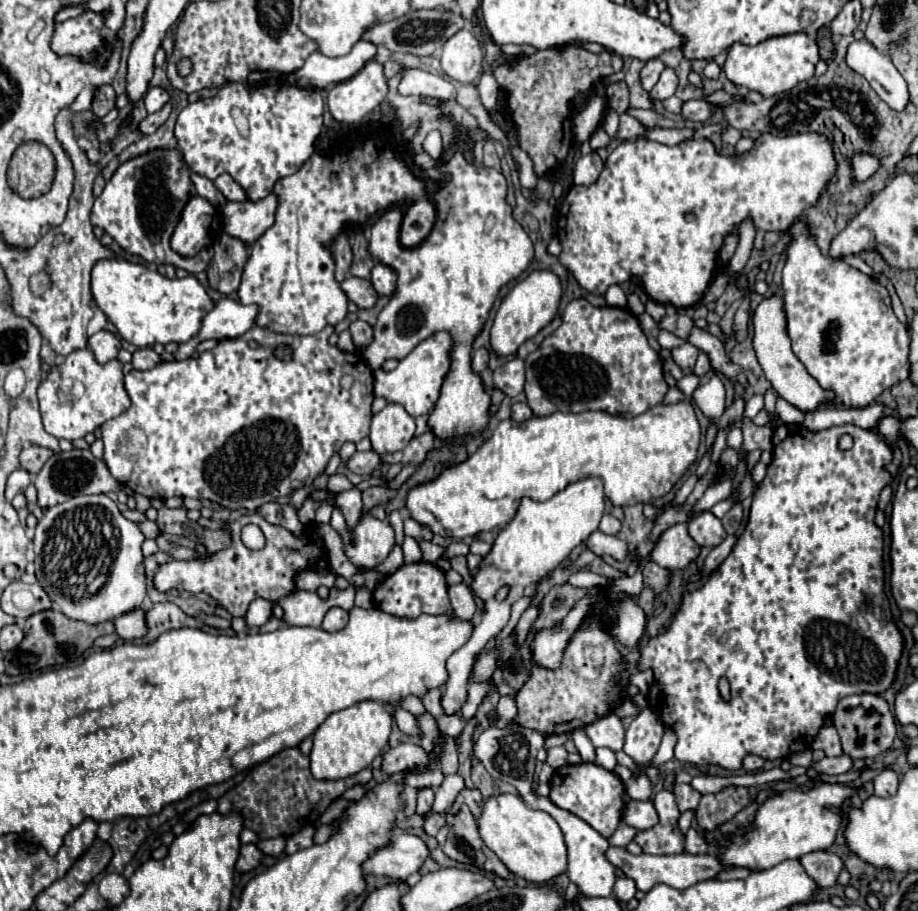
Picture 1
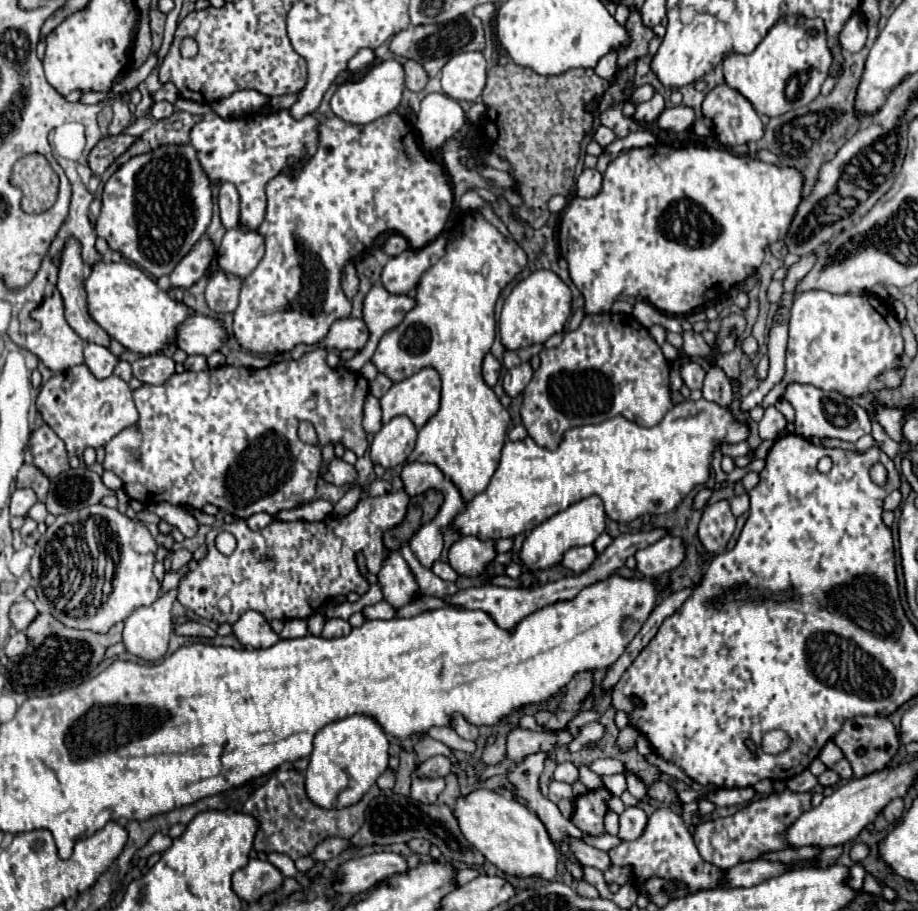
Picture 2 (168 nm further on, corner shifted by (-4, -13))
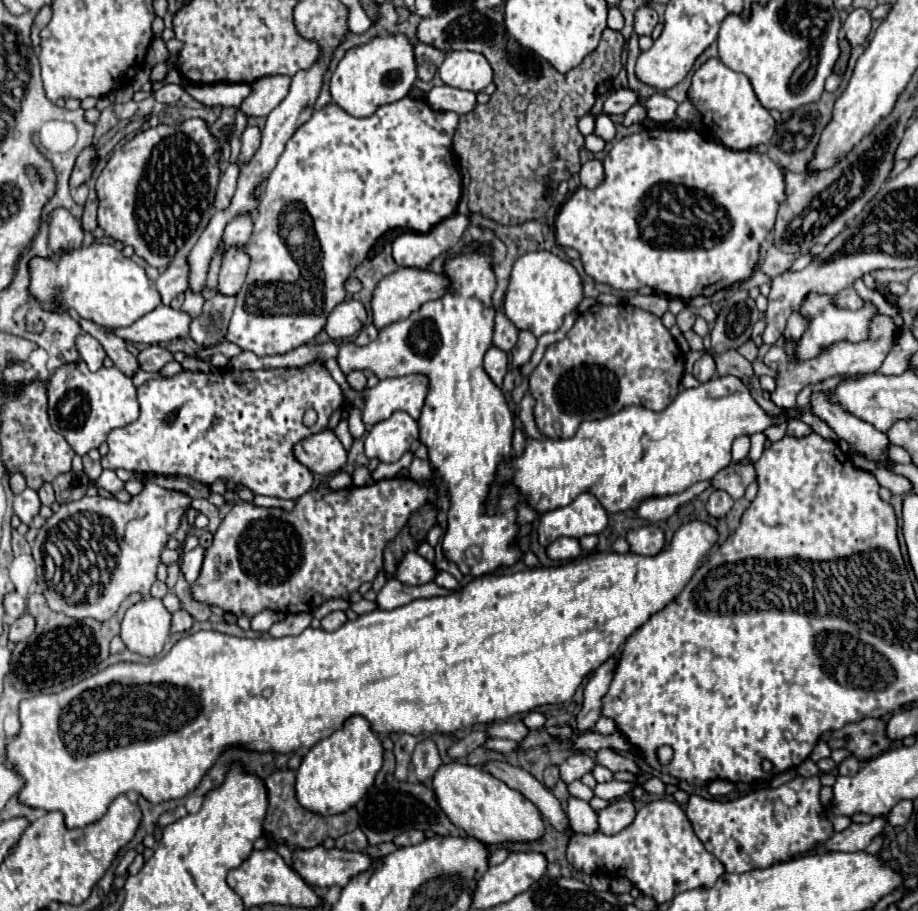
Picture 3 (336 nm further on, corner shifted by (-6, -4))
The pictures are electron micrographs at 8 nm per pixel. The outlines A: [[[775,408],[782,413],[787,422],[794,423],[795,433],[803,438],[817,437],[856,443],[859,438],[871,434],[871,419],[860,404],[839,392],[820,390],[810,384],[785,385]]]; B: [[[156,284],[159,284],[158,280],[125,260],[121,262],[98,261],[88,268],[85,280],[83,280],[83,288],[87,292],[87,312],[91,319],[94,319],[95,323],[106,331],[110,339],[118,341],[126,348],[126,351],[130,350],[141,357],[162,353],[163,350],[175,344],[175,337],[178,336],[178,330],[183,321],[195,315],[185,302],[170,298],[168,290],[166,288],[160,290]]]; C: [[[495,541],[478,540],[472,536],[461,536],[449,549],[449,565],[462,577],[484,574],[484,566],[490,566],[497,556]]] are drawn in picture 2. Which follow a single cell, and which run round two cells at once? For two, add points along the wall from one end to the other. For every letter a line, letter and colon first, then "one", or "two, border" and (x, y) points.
A: two, border (781, 397), (793, 408), (794, 422)
B: one
C: one

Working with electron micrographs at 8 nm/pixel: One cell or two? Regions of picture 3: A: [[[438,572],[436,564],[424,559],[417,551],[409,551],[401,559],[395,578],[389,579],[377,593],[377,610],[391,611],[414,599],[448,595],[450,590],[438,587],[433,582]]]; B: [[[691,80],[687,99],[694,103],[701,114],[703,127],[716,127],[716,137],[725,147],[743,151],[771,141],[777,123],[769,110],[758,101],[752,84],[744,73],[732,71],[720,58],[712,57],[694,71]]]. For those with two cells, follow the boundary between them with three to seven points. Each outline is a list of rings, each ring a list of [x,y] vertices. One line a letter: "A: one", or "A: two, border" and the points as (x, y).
A: two, border (395, 578), (409, 585), (432, 582)
B: one

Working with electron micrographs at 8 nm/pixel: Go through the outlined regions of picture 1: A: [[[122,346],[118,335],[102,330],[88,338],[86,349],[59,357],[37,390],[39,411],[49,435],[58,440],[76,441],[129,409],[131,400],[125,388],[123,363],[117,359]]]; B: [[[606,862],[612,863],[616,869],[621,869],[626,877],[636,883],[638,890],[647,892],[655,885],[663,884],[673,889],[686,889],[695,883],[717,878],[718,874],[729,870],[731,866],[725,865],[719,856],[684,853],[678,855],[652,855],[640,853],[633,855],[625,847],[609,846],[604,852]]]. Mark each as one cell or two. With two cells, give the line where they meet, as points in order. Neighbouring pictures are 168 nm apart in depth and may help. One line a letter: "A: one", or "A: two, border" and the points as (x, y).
A: two, border (87, 347), (99, 362), (103, 363), (114, 357), (116, 358)
B: one

